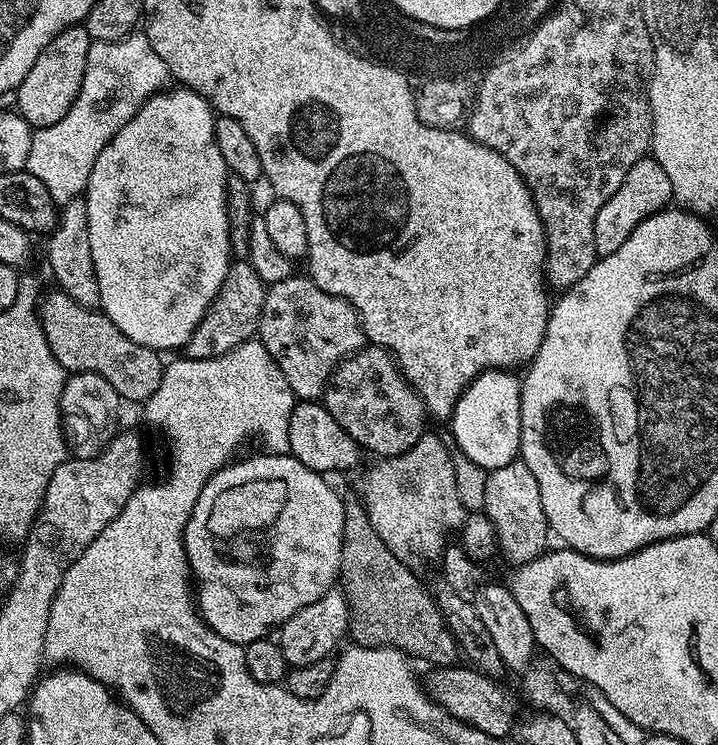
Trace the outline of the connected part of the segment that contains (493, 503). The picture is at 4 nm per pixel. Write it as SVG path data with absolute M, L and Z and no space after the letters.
M523 459L512 460L500 469L487 473L485 504L482 511L488 515L496 531L496 547L512 566L530 562L543 556L549 547L550 529L546 510L542 510L542 494L534 474L524 465Z

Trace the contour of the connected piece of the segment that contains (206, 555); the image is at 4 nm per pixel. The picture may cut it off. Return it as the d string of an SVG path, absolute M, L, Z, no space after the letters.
M263 454L256 456L252 464L227 465L226 470L215 472L211 480L206 482L202 494L198 494L194 510L188 517L188 529L184 531L184 549L188 551L188 567L194 577L194 588L198 593L198 611L208 627L212 628L222 638L236 645L243 646L252 640L263 640L269 634L275 633L279 625L287 622L302 606L310 606L322 594L333 587L333 578L340 575L340 530L341 530L341 497L332 496L328 488L324 488L323 479L317 473L311 472L300 463L294 462L288 454Z

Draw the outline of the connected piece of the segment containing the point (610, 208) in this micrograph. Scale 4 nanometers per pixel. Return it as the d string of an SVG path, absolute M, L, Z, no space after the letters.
M647 155L638 162L634 162L634 166L630 166L630 171L626 174L622 186L618 186L618 190L614 190L614 194L610 194L610 198L606 198L606 206L602 206L602 210L598 210L598 218L594 226L594 246L597 257L612 256L614 250L618 250L622 246L622 242L626 242L630 238L630 234L636 230L639 224L644 224L646 218L659 214L672 203L670 178L666 174L666 170L662 170L662 166L657 160L652 159L651 155Z

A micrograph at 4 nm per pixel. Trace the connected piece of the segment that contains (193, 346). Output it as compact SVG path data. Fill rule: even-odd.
M233 259L228 265L228 273L214 302L206 310L194 334L190 334L190 342L184 344L183 355L189 360L218 358L234 350L239 344L253 339L260 331L265 291L266 286L262 278L258 278L258 270L254 270L254 266L248 263L247 259Z

